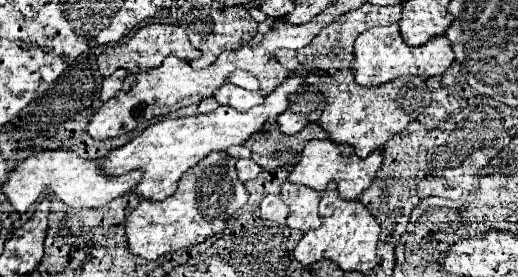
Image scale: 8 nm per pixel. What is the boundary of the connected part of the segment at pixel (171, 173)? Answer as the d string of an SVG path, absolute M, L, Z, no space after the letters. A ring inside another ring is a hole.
M306 67L296 69L272 93L268 93L264 97L262 105L256 105L250 111L240 113L228 105L220 105L216 111L212 111L208 115L192 115L192 117L166 119L160 123L154 123L154 125L146 127L130 143L126 143L126 145L118 147L116 151L112 151L110 155L106 155L102 169L104 169L104 173L110 173L110 175L122 175L132 169L142 169L144 177L136 185L134 193L144 199L162 201L176 191L180 177L188 169L198 165L210 151L226 151L232 145L242 145L252 133L258 133L270 117L284 113L284 109L288 107L290 93L294 93L306 81L306 77L310 73L314 73L314 71L306 69Z

